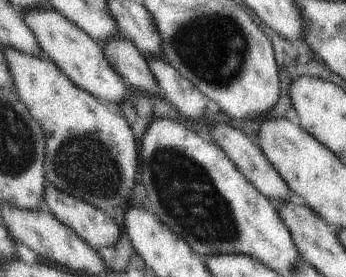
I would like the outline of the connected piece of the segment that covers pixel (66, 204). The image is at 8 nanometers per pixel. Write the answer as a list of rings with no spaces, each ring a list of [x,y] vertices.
[[[52,183],[44,187],[45,208],[64,225],[85,239],[93,248],[114,247],[120,239],[120,227],[109,213],[56,189]]]

